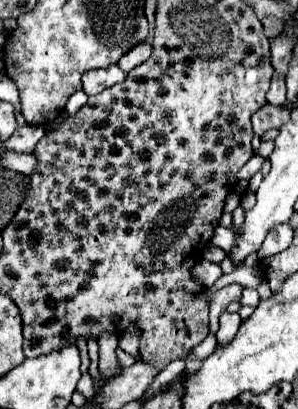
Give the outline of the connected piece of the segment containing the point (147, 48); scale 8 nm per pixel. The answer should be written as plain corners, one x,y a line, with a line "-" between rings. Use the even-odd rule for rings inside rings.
141,42
141,44
133,46
133,48
119,60
119,68
121,68
123,72
129,72
129,70
133,70
135,66
143,64
149,56
151,56
151,44

